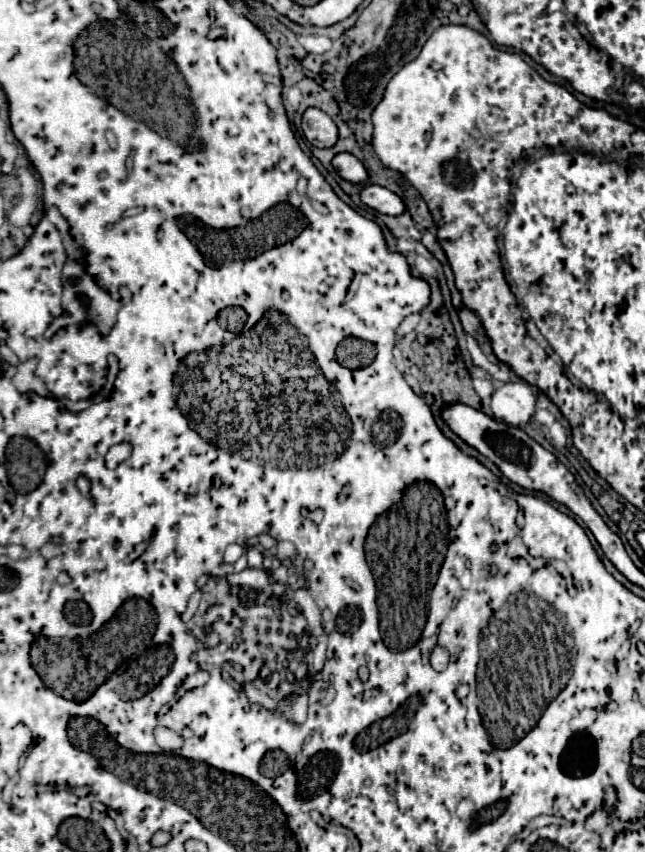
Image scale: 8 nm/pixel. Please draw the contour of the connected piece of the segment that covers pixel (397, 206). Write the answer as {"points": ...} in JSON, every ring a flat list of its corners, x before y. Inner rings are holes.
{"points":[[376,184,364,186,364,190,360,192,360,200,366,206,370,206,382,214,388,214,388,216,398,216,404,212,402,200,394,192,390,192,388,188,382,188]]}

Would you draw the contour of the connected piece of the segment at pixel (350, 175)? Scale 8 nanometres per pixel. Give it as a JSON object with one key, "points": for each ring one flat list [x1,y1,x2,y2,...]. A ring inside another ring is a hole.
{"points":[[348,152,336,154,334,160,332,160,332,166,334,166,334,170,338,172,340,178,344,178,346,182,352,182,352,184,366,182,366,178,368,178,366,168,362,166,362,162]]}

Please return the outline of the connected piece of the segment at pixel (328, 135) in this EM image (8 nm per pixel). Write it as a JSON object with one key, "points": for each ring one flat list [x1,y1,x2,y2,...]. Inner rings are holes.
{"points":[[308,108,302,116,302,132,308,138,308,142,316,148,330,148,338,140,338,128,332,122,332,118,318,110,318,108]]}

